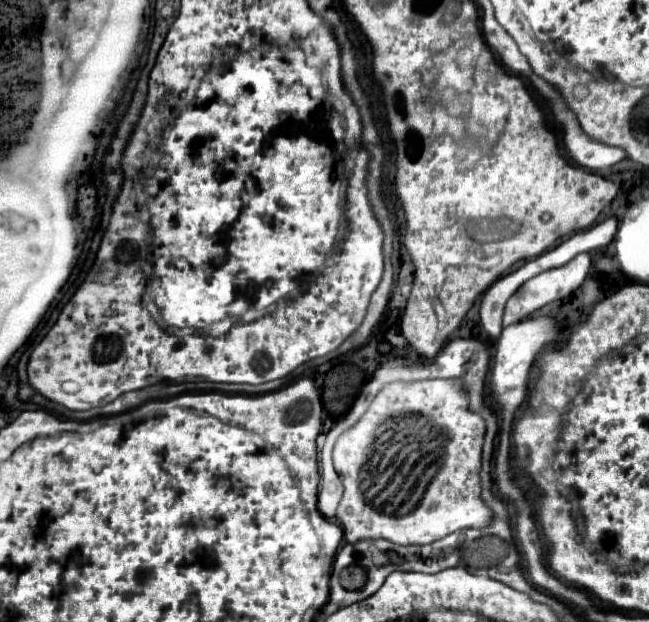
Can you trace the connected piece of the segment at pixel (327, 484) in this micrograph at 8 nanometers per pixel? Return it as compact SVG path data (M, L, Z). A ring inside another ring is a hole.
M332 427L332 431L328 431L328 439L322 447L322 469L320 469L322 479L320 479L320 491L318 491L318 509L326 517L336 515L338 501L342 499L342 481L332 467L332 447L334 447L334 441L338 435L340 435L340 429Z

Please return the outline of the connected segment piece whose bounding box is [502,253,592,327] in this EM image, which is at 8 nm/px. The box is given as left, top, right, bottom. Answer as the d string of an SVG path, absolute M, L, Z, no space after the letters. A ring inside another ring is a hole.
M582 253L578 257L574 257L570 263L562 265L560 269L550 269L550 271L544 271L542 275L536 275L536 279L530 279L524 283L524 287L520 287L506 303L506 309L504 309L504 321L502 321L502 327L508 327L512 323L518 323L522 319L526 319L528 315L532 315L534 311L538 311L540 307L552 303L552 301L560 301L564 297L568 297L572 291L576 291L582 281L586 279L588 271L590 271L590 255L588 253Z

